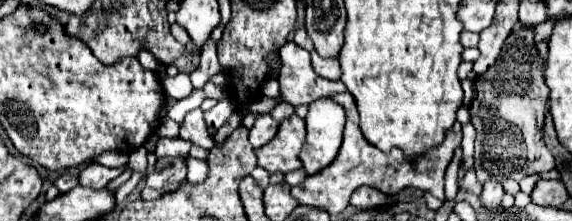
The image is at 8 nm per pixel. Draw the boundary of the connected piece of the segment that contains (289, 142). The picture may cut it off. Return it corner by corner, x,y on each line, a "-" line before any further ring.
291,115
289,119
283,119
279,123
277,135
263,147
255,149
255,155
259,159
259,167
267,169
269,173
281,171
295,171
301,169
299,151
305,143
305,121
297,115

